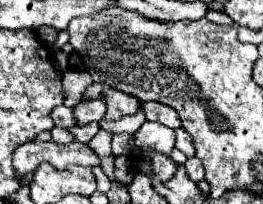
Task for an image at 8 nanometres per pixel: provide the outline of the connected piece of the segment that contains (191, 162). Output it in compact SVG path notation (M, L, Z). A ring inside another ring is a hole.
M189 158L185 162L185 168L187 168L187 174L193 182L201 182L203 180L203 166L201 166L201 160L199 158Z

